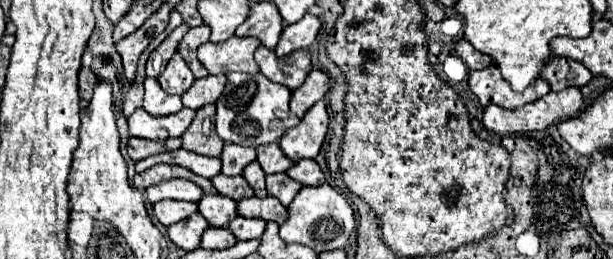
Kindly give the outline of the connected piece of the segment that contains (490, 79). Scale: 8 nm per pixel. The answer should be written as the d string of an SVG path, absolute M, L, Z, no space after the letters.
M493 63L483 71L469 71L469 87L477 95L483 107L495 103L505 109L521 109L523 105L533 103L551 91L545 79L535 81L525 93L511 91L509 83L503 79L501 71L497 69L497 63Z

